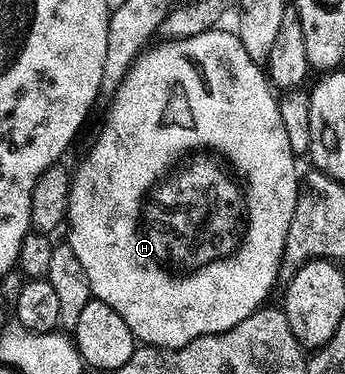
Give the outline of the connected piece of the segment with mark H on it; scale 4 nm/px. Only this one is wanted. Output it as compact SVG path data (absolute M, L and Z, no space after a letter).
M209 29L198 33L194 37L186 37L185 39L169 39L160 41L157 47L145 50L136 58L135 62L125 73L125 77L120 82L114 96L111 98L112 109L108 113L108 120L104 123L104 128L100 131L100 136L93 143L92 148L88 151L88 156L81 163L80 168L75 168L72 177L72 192L70 193L70 201L68 202L68 218L66 227L69 227L66 241L74 249L74 253L78 256L78 262L82 264L82 269L86 272L86 281L90 281L90 289L92 290L92 298L100 299L106 305L110 305L110 309L114 309L114 313L118 313L118 317L122 317L122 321L126 321L126 325L130 329L130 333L141 344L150 347L181 347L190 341L194 341L200 335L216 335L219 331L230 329L234 325L238 325L238 321L242 321L246 317L250 317L250 313L254 313L259 307L265 306L268 294L272 291L272 286L277 286L280 278L280 263L284 259L284 246L286 245L286 233L290 233L290 217L294 217L294 205L296 198L302 190L302 179L298 174L296 176L296 163L298 157L290 149L290 140L286 138L286 128L282 125L282 113L277 96L274 94L274 88L268 81L265 68L254 62L250 57L250 53L246 53L246 49L242 45L240 36L228 31L216 31L220 29Z

